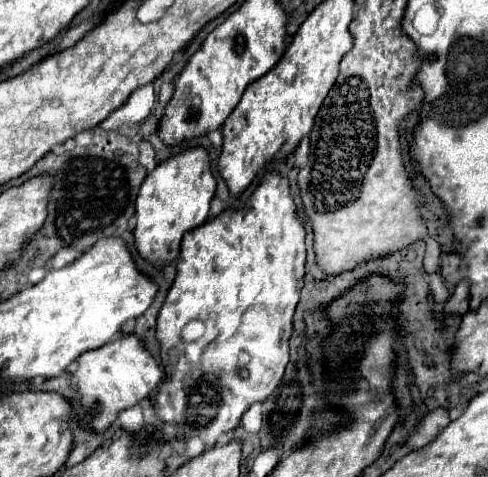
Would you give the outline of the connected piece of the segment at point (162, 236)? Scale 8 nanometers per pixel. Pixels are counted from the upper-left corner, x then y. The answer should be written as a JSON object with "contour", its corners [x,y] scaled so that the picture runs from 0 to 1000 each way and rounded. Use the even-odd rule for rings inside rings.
{"contour":[[[416,306],[379,310],[375,319],[326,340],[293,377],[281,411],[277,516],[285,532],[318,558],[338,558],[363,541],[375,491],[424,461],[436,407],[441,373],[432,365],[428,319]]]}

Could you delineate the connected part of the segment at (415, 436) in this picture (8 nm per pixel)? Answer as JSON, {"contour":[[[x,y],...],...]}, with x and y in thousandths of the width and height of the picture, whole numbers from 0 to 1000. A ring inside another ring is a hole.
{"contour":[[[891,855],[887,864],[879,864],[879,868],[863,881],[859,897],[838,914],[834,931],[838,931],[846,943],[867,939],[867,935],[879,931],[883,922],[891,922],[891,914],[900,914],[904,901],[908,901],[912,893],[920,893],[920,885],[924,885],[920,864],[916,864],[912,855]]]}

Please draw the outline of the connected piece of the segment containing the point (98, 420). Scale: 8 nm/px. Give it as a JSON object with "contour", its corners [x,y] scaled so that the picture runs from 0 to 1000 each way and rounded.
{"contour":[[[252,700],[236,717],[174,738],[166,751],[158,751],[158,771],[150,780],[150,809],[166,830],[166,885],[195,906],[219,901],[240,876],[244,860],[285,847],[297,830],[305,830],[309,818],[326,809],[330,792],[334,780],[322,755],[281,700]]]}

